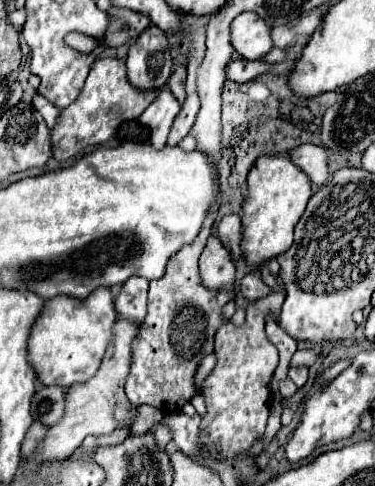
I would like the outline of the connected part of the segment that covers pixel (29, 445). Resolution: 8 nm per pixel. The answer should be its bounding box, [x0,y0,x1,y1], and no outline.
[20,421,46,457]

